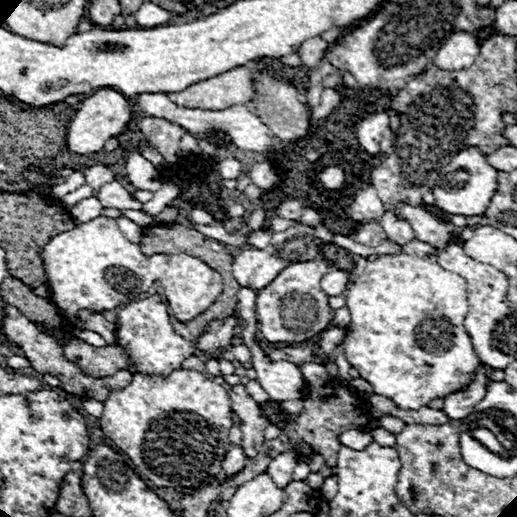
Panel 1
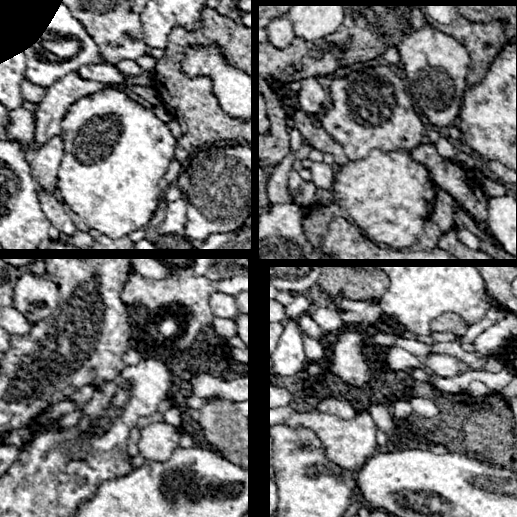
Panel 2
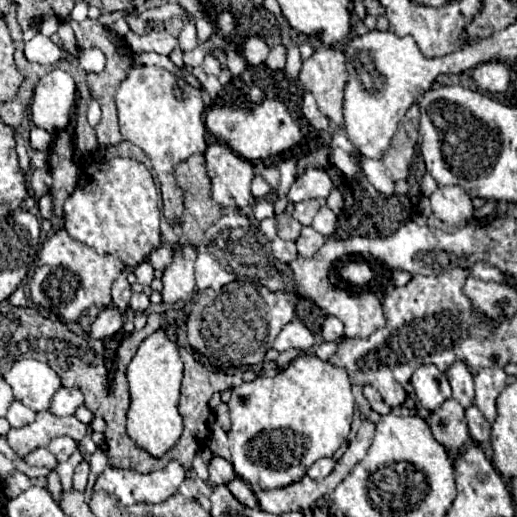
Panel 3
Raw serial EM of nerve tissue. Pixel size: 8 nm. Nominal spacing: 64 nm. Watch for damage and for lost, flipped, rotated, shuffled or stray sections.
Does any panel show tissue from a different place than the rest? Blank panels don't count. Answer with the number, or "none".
none

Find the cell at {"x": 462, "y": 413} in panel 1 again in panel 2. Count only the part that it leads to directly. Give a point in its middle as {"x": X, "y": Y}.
{"x": 51, "y": 110}

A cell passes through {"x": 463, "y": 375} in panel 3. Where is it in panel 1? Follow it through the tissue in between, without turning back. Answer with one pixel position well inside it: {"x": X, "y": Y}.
{"x": 508, "y": 158}

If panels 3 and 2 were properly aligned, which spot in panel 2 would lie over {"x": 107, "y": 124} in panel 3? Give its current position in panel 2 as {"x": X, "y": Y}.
{"x": 459, "y": 246}

